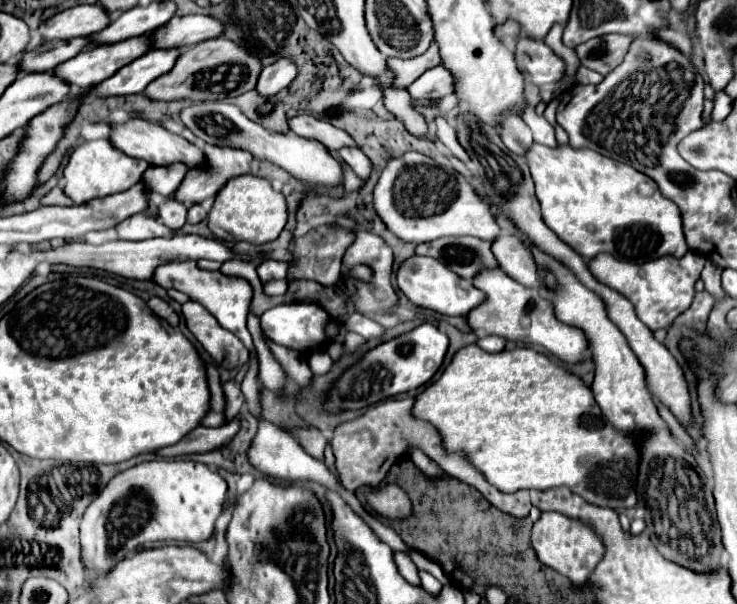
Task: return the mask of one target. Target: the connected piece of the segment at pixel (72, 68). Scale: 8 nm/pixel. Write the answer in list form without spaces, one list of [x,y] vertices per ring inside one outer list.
[[[139,35],[139,37],[131,37],[131,39],[125,39],[125,41],[119,41],[119,43],[113,43],[113,45],[95,45],[95,47],[89,47],[85,49],[85,53],[79,53],[77,57],[73,57],[73,61],[65,61],[65,65],[59,65],[55,69],[55,73],[65,79],[69,85],[77,87],[79,91],[83,89],[91,89],[95,85],[99,85],[101,81],[109,79],[113,73],[117,73],[121,67],[129,65],[131,61],[143,57],[147,51],[151,51],[151,35]]]

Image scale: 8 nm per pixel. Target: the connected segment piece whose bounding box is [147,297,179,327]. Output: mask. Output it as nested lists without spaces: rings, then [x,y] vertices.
[[[151,297],[147,305],[149,305],[149,309],[151,309],[157,317],[165,319],[171,327],[177,327],[177,325],[179,325],[179,317],[177,317],[177,313],[175,313],[163,299],[159,299],[159,297]]]

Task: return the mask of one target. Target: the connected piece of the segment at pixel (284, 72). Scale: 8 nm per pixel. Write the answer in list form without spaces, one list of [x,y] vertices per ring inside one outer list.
[[[281,57],[281,59],[277,59],[275,63],[271,63],[269,67],[265,67],[261,71],[257,91],[263,97],[273,97],[273,95],[281,93],[283,89],[287,89],[289,83],[295,81],[297,75],[299,75],[297,63],[289,57]]]

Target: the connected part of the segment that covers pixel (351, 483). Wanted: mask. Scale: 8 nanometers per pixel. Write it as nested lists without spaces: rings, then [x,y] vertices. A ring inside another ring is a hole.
[[[413,397],[389,399],[389,401],[383,401],[375,407],[369,407],[361,417],[347,421],[347,423],[341,423],[335,429],[331,445],[333,445],[333,455],[337,459],[335,465],[337,465],[337,471],[341,475],[341,483],[347,491],[355,491],[361,485],[377,487],[385,479],[391,465],[395,461],[399,461],[401,453],[409,453],[409,449],[415,447],[415,449],[421,449],[429,459],[433,459],[447,475],[479,489],[483,493],[483,497],[491,505],[501,509],[503,513],[519,517],[519,519],[529,515],[531,501],[529,501],[527,489],[515,491],[515,493],[503,493],[503,491],[495,489],[493,485],[489,485],[489,481],[483,477],[483,473],[479,473],[479,469],[475,469],[463,453],[447,453],[445,451],[445,447],[441,445],[441,435],[431,423],[415,419],[411,415],[413,403],[415,403]]]

